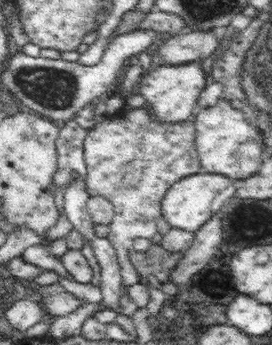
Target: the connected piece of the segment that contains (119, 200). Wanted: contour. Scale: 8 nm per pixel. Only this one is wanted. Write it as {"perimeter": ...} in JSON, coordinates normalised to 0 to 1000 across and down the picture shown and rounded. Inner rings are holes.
{"perimeter":[[[456,299],[441,325],[415,339],[390,339],[320,383],[320,400],[305,423],[309,461],[320,501],[313,507],[316,548],[331,568],[375,568],[390,583],[419,594],[423,620],[404,643],[404,672],[393,693],[412,699],[426,725],[430,754],[441,771],[441,887],[445,907],[482,916],[511,893],[474,861],[474,835],[507,817],[515,806],[493,771],[474,754],[493,690],[559,690],[581,670],[581,638],[592,620],[592,586],[610,557],[654,522],[688,510],[750,499],[735,475],[735,458],[717,423],[717,354],[665,351],[654,357],[581,354],[551,336],[544,313],[478,310]]]}

